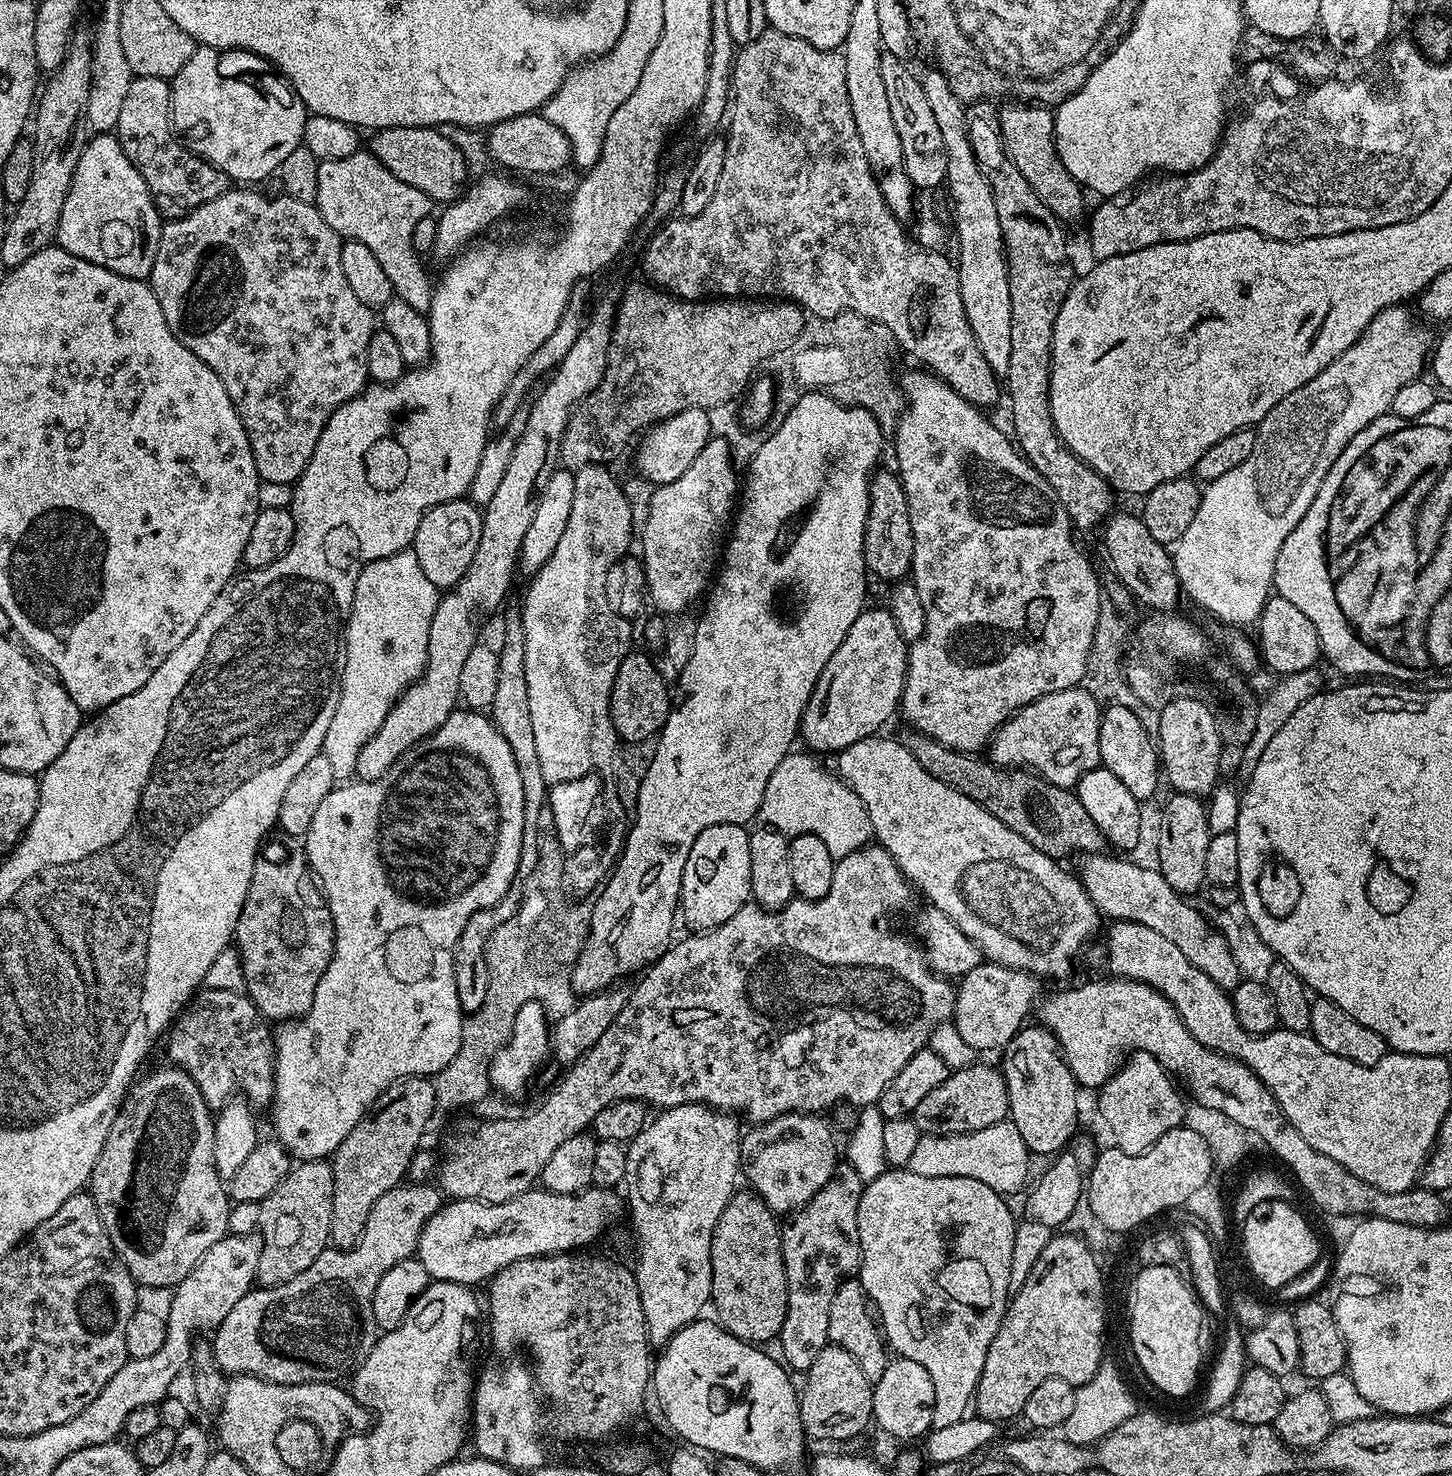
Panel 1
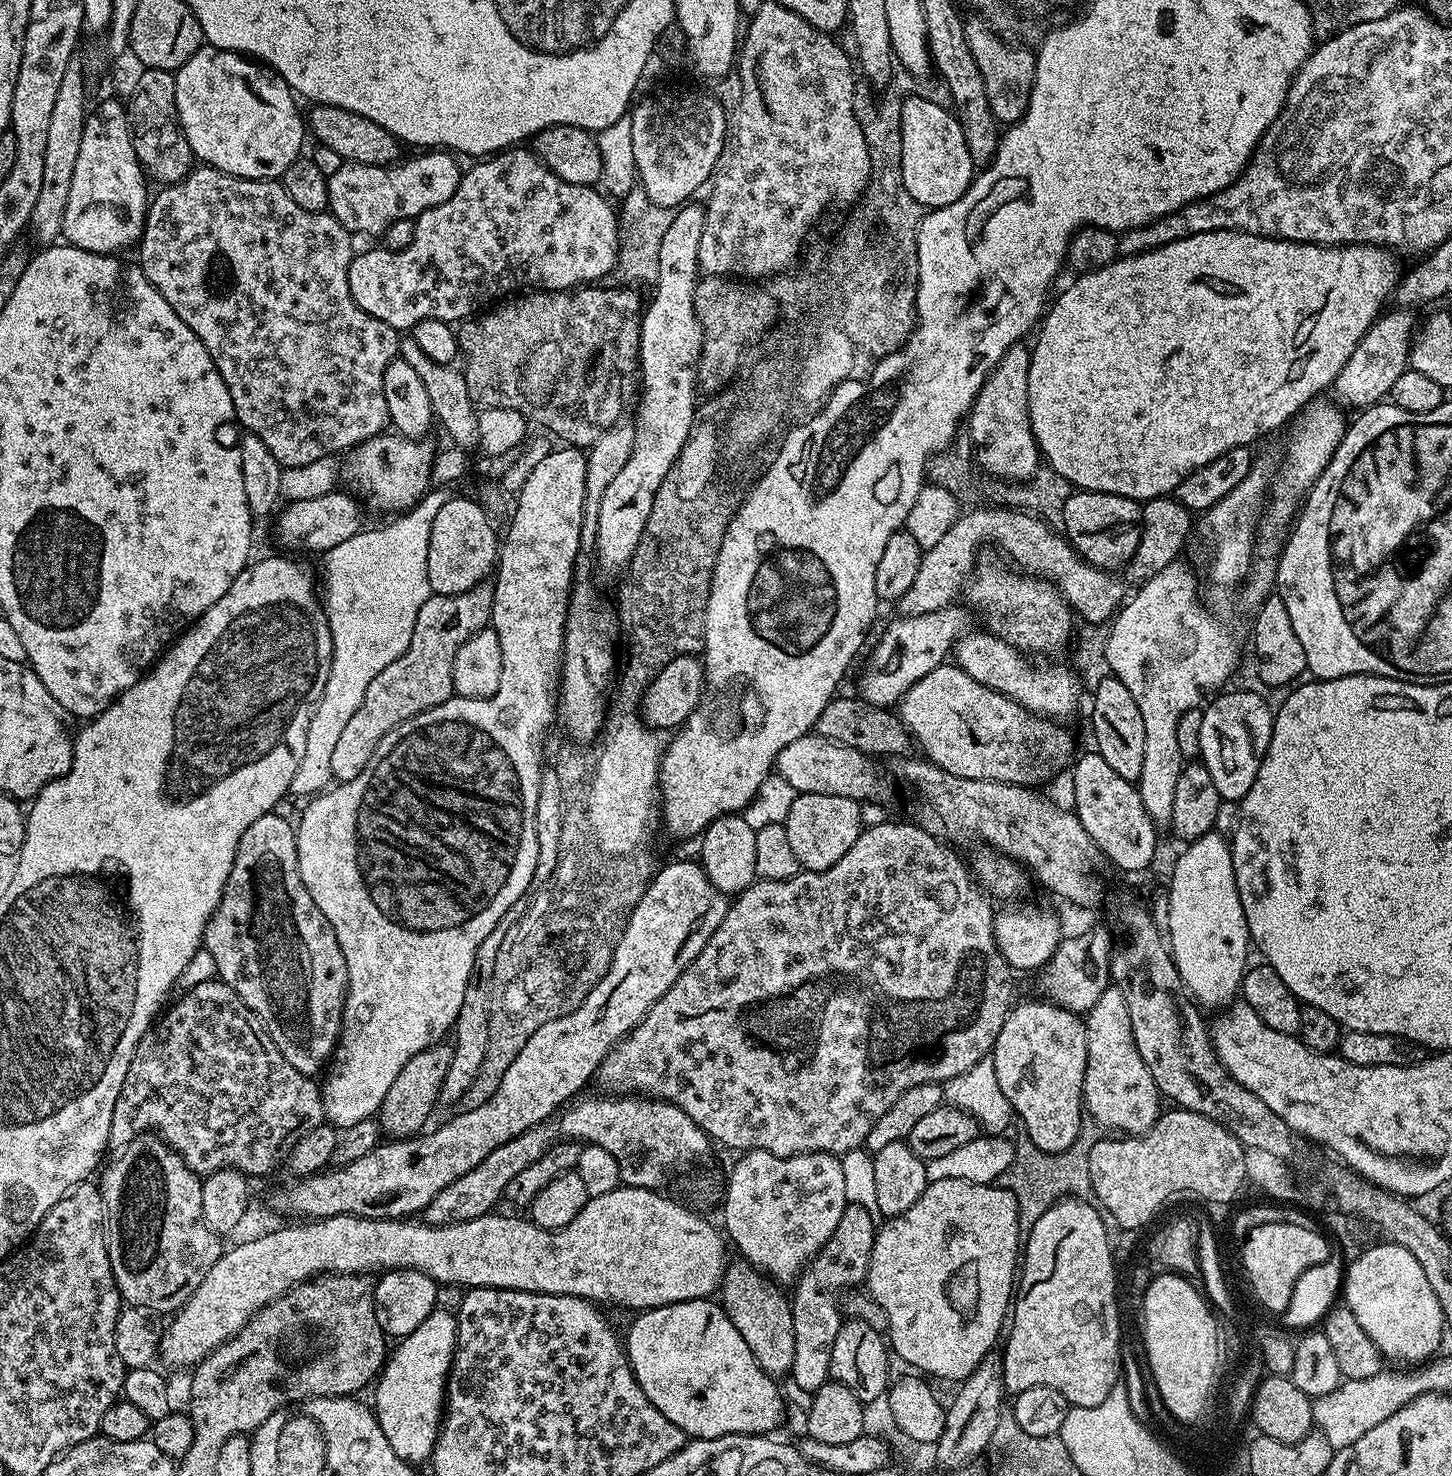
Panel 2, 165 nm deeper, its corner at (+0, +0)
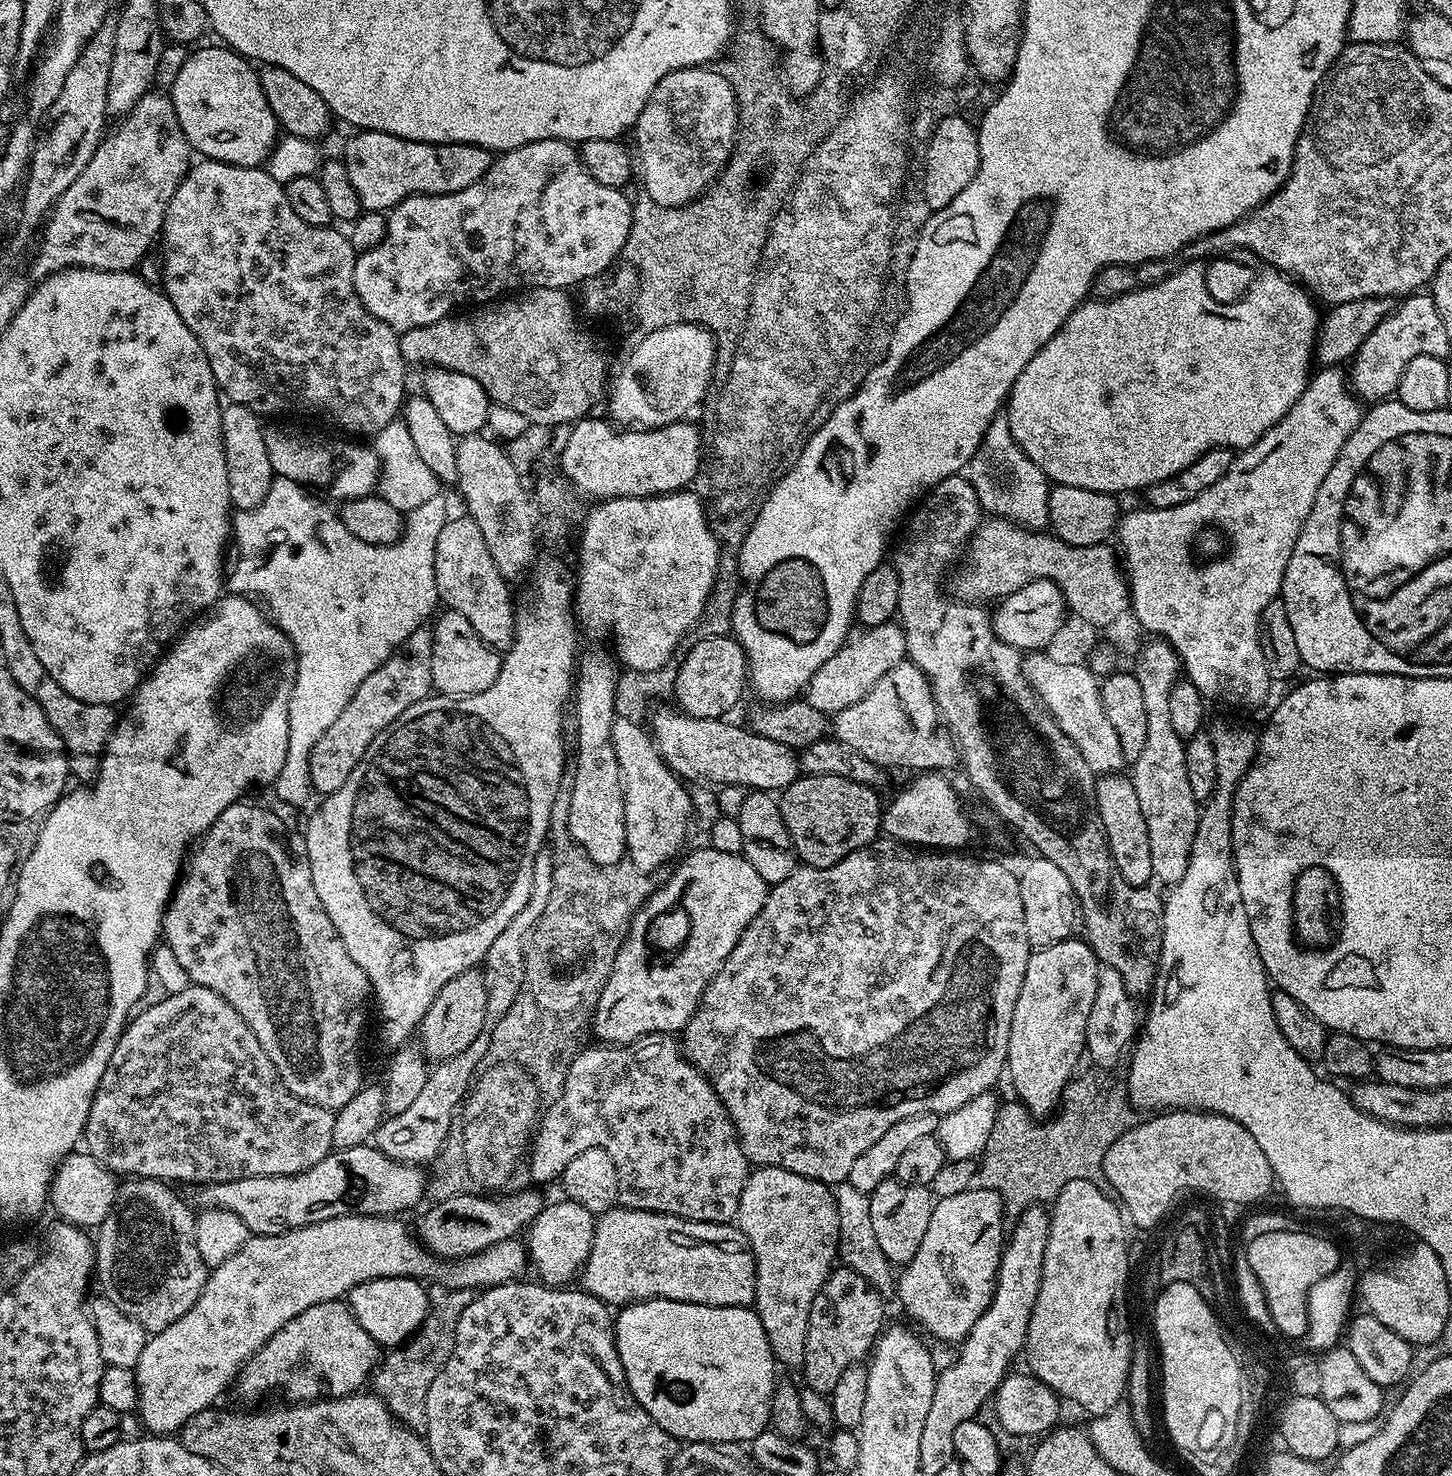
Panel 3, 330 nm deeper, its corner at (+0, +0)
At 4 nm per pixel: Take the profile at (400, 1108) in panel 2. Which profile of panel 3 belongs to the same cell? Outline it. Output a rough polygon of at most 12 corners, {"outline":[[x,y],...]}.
{"outline":[[483,971],[450,978],[418,1026],[429,1061],[485,1032]]}

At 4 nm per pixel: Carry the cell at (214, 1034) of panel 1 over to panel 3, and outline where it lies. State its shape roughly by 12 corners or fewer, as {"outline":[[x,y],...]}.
{"outline":[[189,983],[129,1019],[82,1144],[124,1178],[302,1174],[335,1111]]}

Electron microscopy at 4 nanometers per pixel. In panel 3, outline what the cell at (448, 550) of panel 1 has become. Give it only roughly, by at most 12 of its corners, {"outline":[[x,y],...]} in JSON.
{"outline":[[471,516],[434,546],[440,604],[497,650],[516,638],[511,587]]}

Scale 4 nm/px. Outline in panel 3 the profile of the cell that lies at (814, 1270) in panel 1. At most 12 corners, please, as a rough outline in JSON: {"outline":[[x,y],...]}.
{"outline":[[847,1266],[810,1306],[802,1375],[830,1394],[871,1353],[884,1300]]}

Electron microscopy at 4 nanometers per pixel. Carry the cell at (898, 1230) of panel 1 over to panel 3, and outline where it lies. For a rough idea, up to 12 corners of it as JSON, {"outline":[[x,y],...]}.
{"outline":[[999,1194],[939,1198],[900,1304],[963,1341],[990,1306],[1006,1243]]}

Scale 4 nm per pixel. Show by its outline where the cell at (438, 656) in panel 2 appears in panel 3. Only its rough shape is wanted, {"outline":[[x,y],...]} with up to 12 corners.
{"outline":[[432,629],[414,630],[310,754],[338,790],[398,714],[433,691]]}

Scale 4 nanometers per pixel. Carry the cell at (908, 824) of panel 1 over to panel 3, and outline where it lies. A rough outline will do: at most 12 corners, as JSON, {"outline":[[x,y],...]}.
{"outline":[[660,708],[650,735],[685,782],[776,794],[793,749],[724,718]]}

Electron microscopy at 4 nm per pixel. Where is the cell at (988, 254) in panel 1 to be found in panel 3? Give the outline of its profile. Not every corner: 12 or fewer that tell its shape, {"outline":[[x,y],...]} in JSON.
{"outline":[[990,422],[966,475],[981,509],[1029,530],[1048,523],[1050,481]]}

